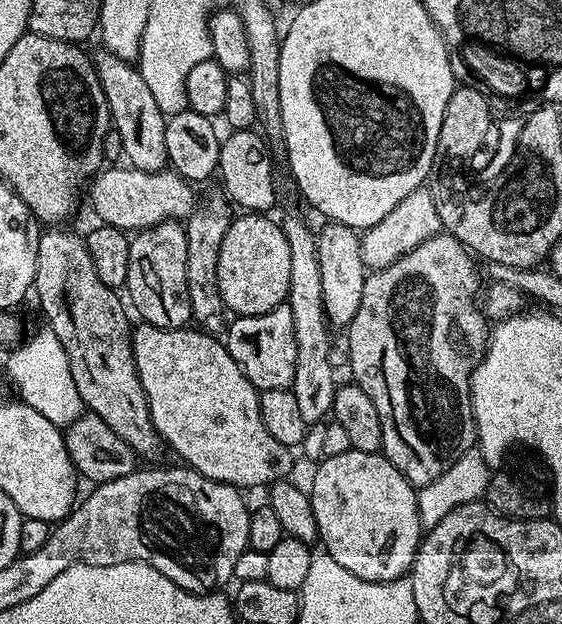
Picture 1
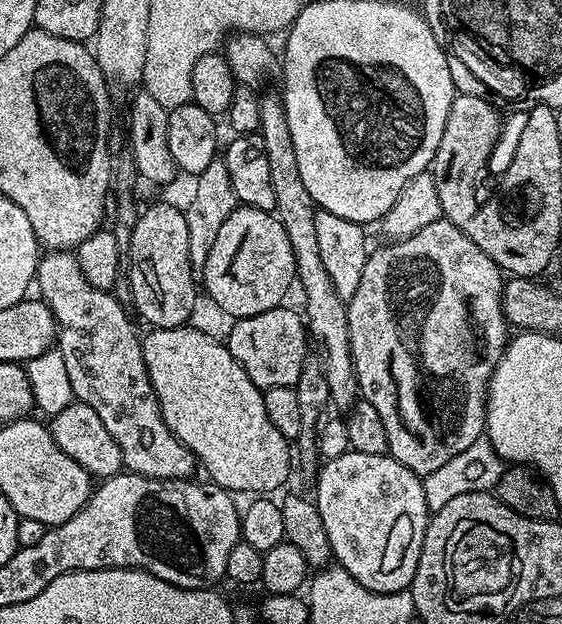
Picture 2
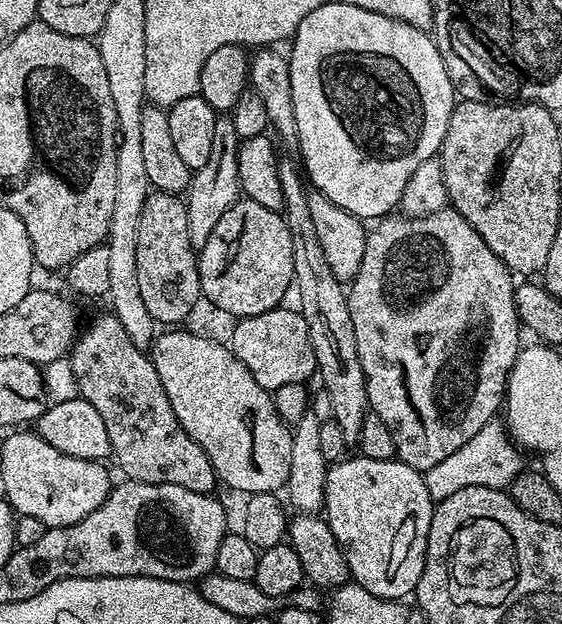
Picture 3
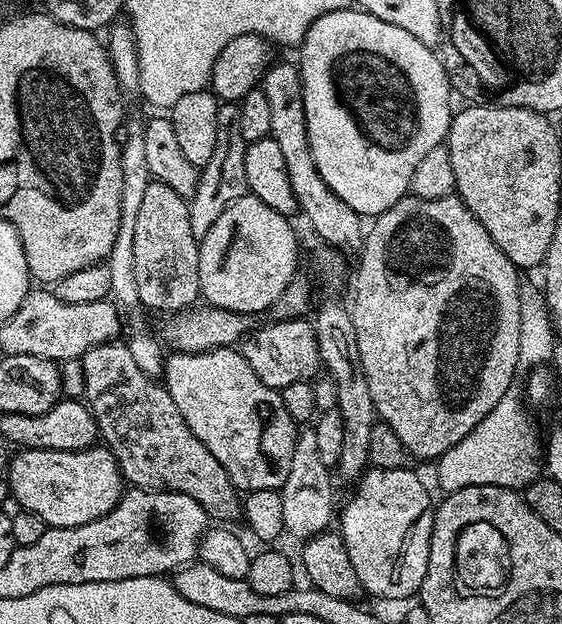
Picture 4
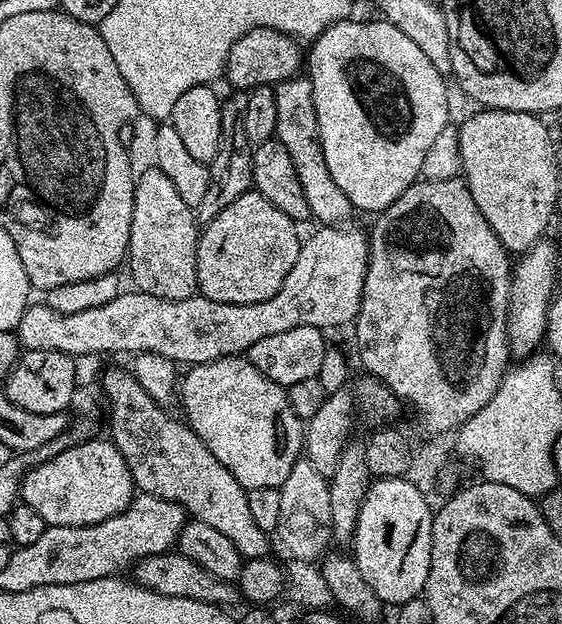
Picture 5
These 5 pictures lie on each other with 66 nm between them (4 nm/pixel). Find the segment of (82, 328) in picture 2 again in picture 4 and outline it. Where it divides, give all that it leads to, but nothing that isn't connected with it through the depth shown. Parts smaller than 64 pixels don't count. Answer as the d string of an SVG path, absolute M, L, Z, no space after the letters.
M113 342L99 344L91 348L82 358L84 368L84 395L92 417L96 420L98 436L109 450L120 467L120 475L129 485L156 490L163 486L169 492L181 492L194 502L204 507L205 512L216 516L232 516L238 512L238 495L232 479L226 474L222 462L206 450L206 446L186 426L182 414L178 414L178 406L174 406L174 398L170 398L168 389L159 379L147 376L134 362L127 343Z

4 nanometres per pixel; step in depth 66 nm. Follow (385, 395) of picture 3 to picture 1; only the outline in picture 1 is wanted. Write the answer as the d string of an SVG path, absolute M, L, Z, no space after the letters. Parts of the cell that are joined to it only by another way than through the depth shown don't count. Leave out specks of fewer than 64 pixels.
M447 234L431 236L429 240L422 242L417 248L410 250L390 266L369 271L365 275L362 286L362 303L358 306L358 314L354 314L354 322L350 322L346 329L348 360L352 363L351 379L358 386L362 386L366 394L370 394L370 399L378 410L378 418L382 418L382 442L384 443L382 455L417 489L425 488L427 484L434 482L434 478L446 474L446 470L450 470L450 466L454 466L458 458L473 451L476 444L476 419L472 413L472 375L480 364L480 359L488 350L490 324L484 319L478 303L478 297L482 292L482 283L480 284L482 272L481 269L480 272L476 269L475 263L477 264L477 261L473 253L469 252L453 236Z

